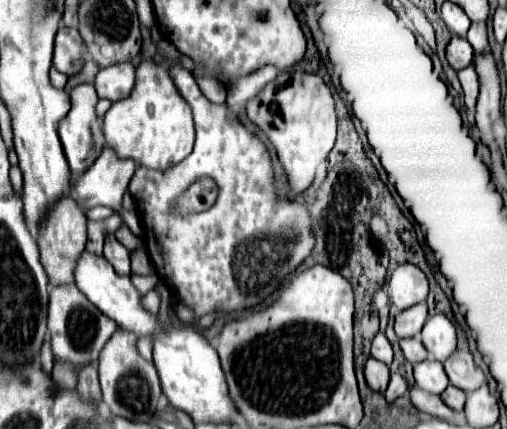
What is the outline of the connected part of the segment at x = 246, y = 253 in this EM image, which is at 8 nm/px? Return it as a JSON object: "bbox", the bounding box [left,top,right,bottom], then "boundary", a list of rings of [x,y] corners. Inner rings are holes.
{"bbox":[129,67,315,319],"boundary":[[[171,67],[173,79],[183,95],[183,99],[191,105],[195,117],[197,139],[191,155],[171,167],[169,171],[151,171],[147,167],[139,167],[129,183],[129,191],[135,199],[137,211],[145,229],[145,245],[149,257],[153,261],[155,273],[159,279],[171,289],[171,293],[185,303],[193,315],[199,319],[207,313],[233,313],[243,309],[253,309],[255,305],[265,303],[279,285],[311,255],[315,247],[313,221],[305,205],[301,205],[301,213],[291,215],[291,231],[277,233],[281,229],[279,215],[275,215],[277,193],[275,193],[275,169],[271,163],[271,155],[263,141],[249,133],[245,125],[237,119],[237,115],[223,103],[211,103],[201,89],[197,87],[193,75],[183,67]],[[199,177],[211,177],[219,185],[219,197],[211,209],[205,213],[193,213],[187,217],[179,217],[173,211],[175,199]]]}

